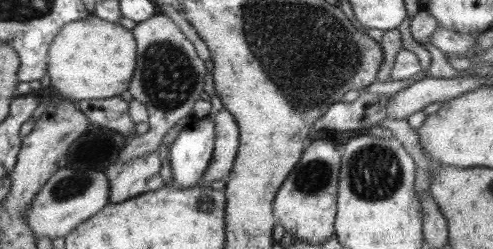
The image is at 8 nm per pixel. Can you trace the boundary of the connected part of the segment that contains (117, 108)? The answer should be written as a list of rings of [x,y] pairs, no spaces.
[[[116,96],[104,99],[87,99],[75,102],[81,111],[84,111],[95,126],[111,128],[119,132],[127,140],[135,136],[136,124],[129,111],[130,101],[125,96]]]

